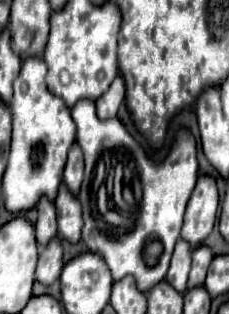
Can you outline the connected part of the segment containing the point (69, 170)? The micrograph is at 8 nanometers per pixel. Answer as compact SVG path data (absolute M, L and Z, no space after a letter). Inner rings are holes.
M75 144L71 148L63 176L65 176L63 180L65 180L65 186L69 188L69 192L73 196L77 196L79 188L81 188L81 182L83 182L83 152L81 152L79 144Z

